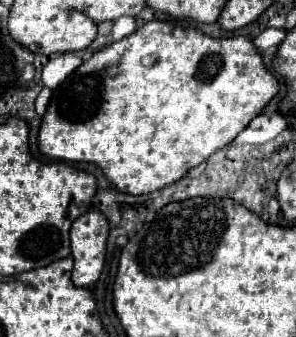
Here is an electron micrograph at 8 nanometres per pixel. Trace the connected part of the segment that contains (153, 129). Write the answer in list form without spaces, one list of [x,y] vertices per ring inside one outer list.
[[[150,21],[136,29],[132,35],[114,41],[112,45],[104,47],[102,51],[94,53],[90,59],[86,59],[74,73],[70,73],[54,91],[50,105],[42,117],[40,133],[38,133],[38,149],[44,157],[54,159],[54,161],[70,161],[70,163],[94,163],[96,167],[102,169],[106,179],[120,191],[120,193],[130,193],[130,195],[146,195],[152,191],[162,189],[164,185],[170,185],[186,175],[188,169],[204,163],[212,153],[218,149],[226,147],[246,125],[264,109],[264,105],[278,93],[280,85],[278,79],[266,71],[262,57],[258,49],[254,47],[252,39],[234,35],[234,37],[224,37],[224,39],[212,39],[208,35],[202,35],[194,27],[182,27],[174,25],[170,21]]]

